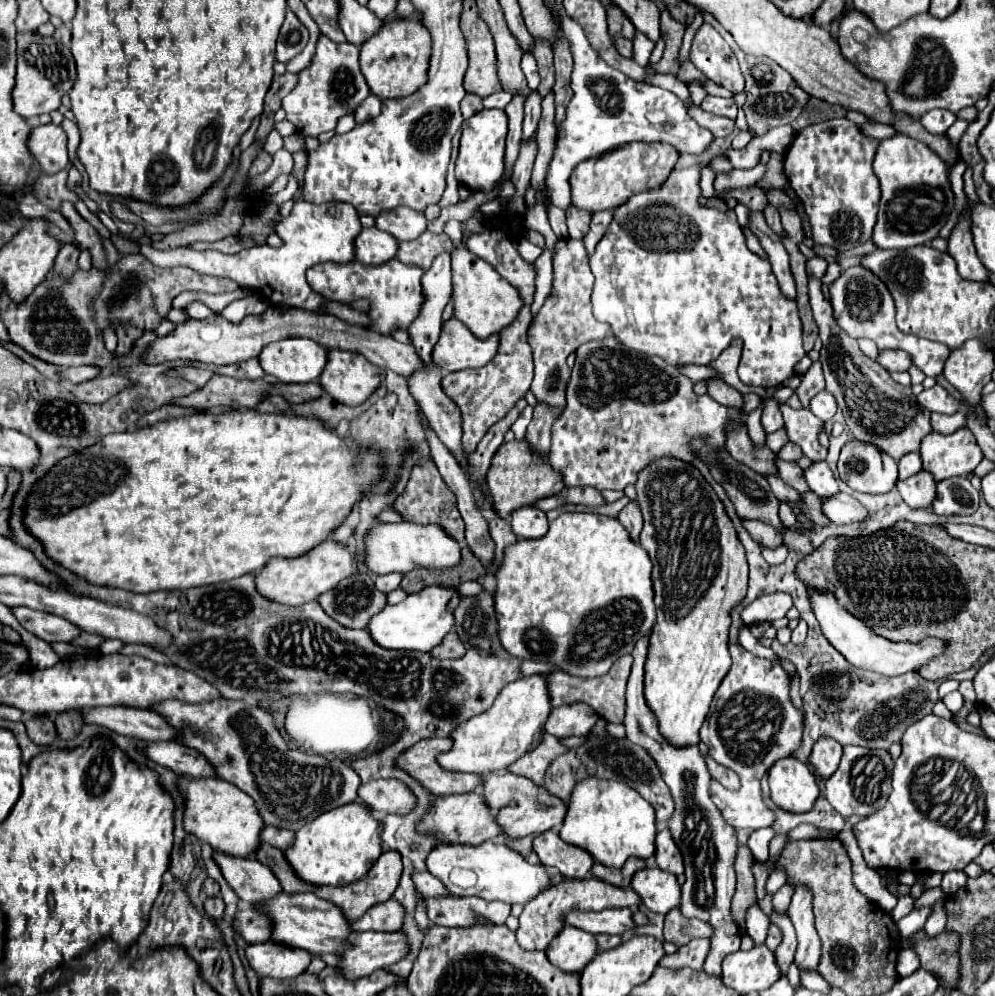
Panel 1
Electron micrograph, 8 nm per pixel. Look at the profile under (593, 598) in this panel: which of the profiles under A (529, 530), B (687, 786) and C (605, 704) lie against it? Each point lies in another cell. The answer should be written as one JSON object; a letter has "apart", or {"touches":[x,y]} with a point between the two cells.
{"A":{"touches":[537,537]},"B":{"touches":[637,642]},"C":{"touches":[596,675]}}

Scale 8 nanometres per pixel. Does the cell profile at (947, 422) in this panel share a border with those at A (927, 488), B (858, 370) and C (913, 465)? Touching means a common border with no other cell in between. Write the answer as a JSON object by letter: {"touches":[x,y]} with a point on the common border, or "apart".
{"A":"apart","B":{"touches":[931,422]},"C":"apart"}

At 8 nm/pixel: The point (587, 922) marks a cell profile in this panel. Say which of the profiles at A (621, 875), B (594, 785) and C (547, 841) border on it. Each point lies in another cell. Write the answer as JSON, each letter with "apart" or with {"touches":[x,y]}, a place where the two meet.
{"A":"apart","B":"apart","C":"apart"}

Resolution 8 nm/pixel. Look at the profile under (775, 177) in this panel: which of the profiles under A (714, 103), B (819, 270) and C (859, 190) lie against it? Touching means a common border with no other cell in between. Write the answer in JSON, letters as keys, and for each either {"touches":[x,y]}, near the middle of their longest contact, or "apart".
{"A":"apart","B":"apart","C":{"touches":[783,169]}}

